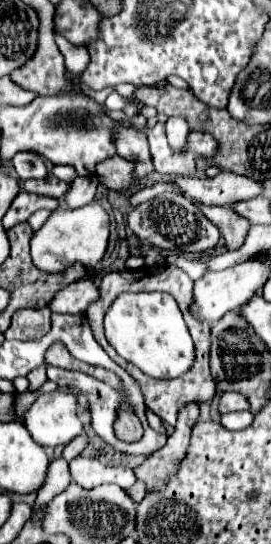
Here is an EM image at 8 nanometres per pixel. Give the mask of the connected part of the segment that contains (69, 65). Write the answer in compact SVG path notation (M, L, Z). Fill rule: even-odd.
M54 30L55 42L65 58L65 67L73 75L81 75L90 61L90 56L85 47L74 46L62 35Z

